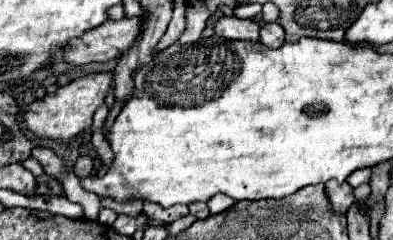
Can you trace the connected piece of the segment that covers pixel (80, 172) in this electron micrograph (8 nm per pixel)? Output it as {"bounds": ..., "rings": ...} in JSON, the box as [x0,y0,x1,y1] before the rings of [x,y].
{"bounds":[73,157,94,179],"rings":[[[79,157],[77,162],[75,163],[75,167],[73,167],[73,171],[75,171],[75,175],[79,177],[79,179],[83,179],[88,176],[88,168],[89,166],[93,166],[94,161],[92,158]]]}

